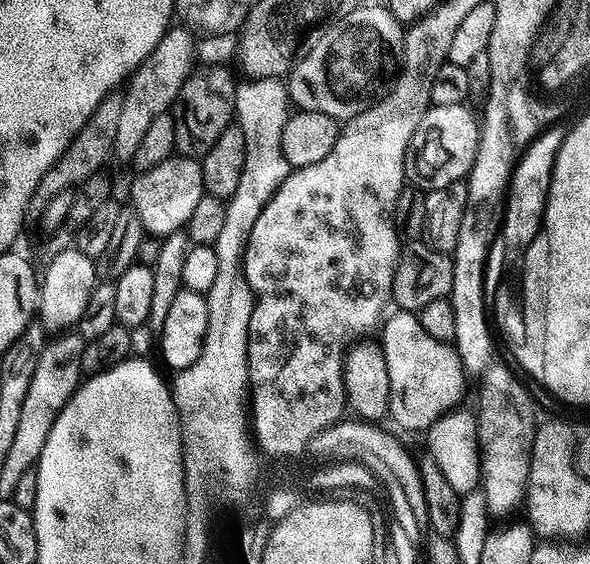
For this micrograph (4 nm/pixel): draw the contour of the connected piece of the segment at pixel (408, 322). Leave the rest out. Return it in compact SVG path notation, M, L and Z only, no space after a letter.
M400 309L394 310L384 320L380 335L379 346L387 361L387 377L391 377L388 416L405 431L428 432L430 425L440 415L454 410L465 395L467 372L456 346L435 341L435 337L423 329L420 318L414 312Z

